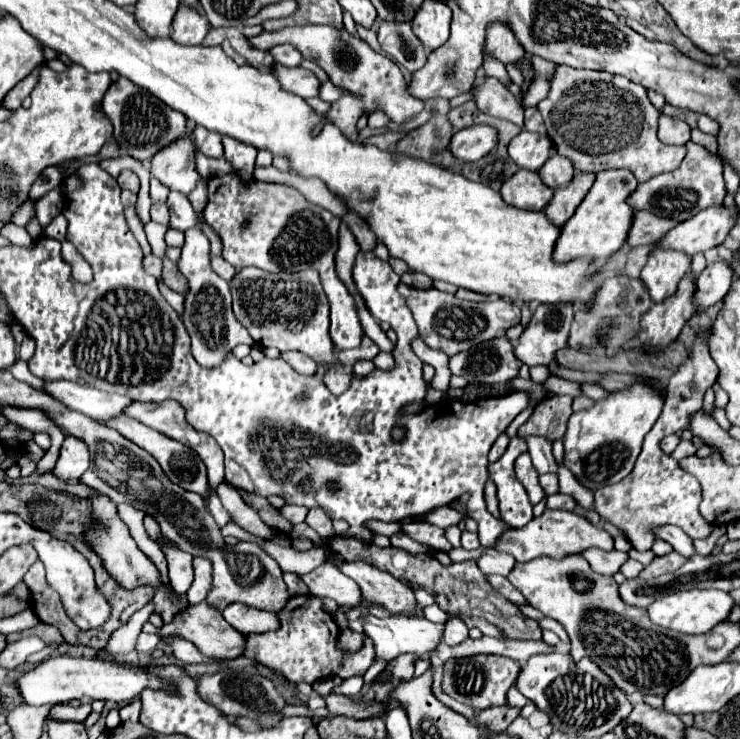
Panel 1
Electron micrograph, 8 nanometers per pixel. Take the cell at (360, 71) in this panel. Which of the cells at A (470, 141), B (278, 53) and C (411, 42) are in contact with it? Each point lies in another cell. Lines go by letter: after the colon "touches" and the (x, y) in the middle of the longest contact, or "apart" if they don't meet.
A: apart
B: touches (292, 45)
C: touches (390, 57)

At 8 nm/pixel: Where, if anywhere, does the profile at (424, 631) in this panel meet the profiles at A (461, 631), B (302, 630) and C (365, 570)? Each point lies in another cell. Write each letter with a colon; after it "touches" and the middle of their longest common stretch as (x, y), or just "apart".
A: touches (442, 632)
B: touches (374, 653)
C: touches (400, 615)

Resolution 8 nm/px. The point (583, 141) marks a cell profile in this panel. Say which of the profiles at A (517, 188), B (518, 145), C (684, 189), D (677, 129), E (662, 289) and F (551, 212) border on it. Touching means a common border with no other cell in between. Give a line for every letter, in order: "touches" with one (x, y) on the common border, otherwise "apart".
A: apart
B: touches (551, 142)
C: touches (667, 171)
D: touches (661, 139)
E: apart
F: touches (585, 171)

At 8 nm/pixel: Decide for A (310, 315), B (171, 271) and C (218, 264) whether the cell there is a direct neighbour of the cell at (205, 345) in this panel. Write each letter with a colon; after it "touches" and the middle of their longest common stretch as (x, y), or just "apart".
A: touches (238, 318)
B: touches (185, 278)
C: touches (216, 272)

